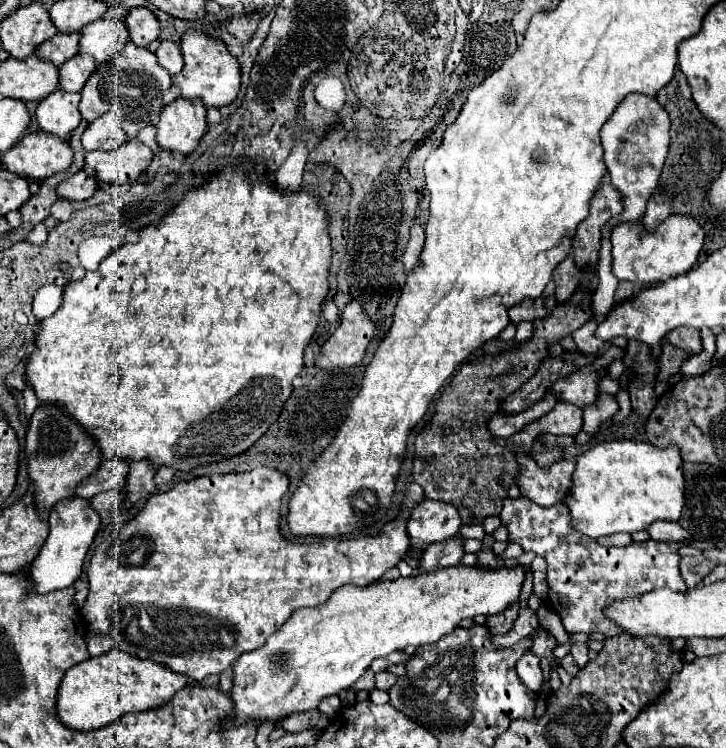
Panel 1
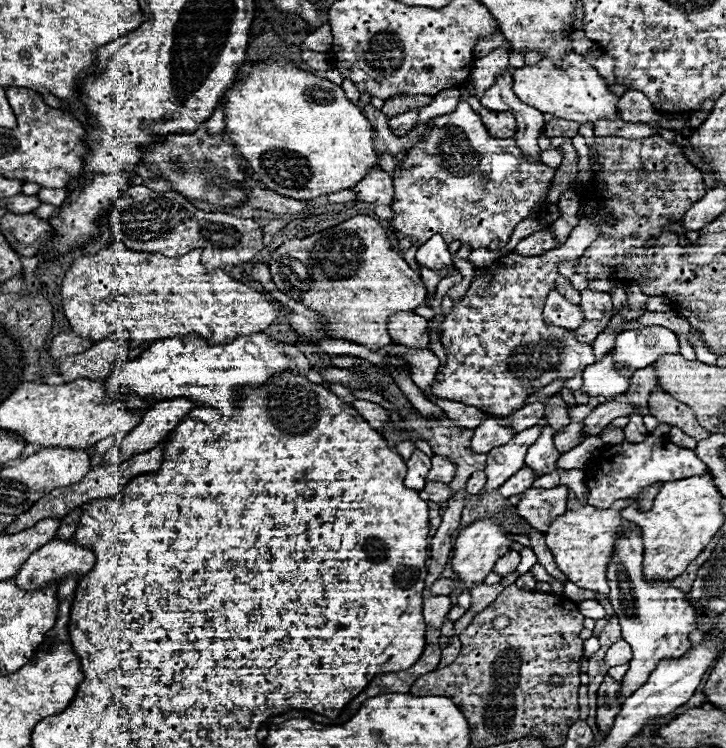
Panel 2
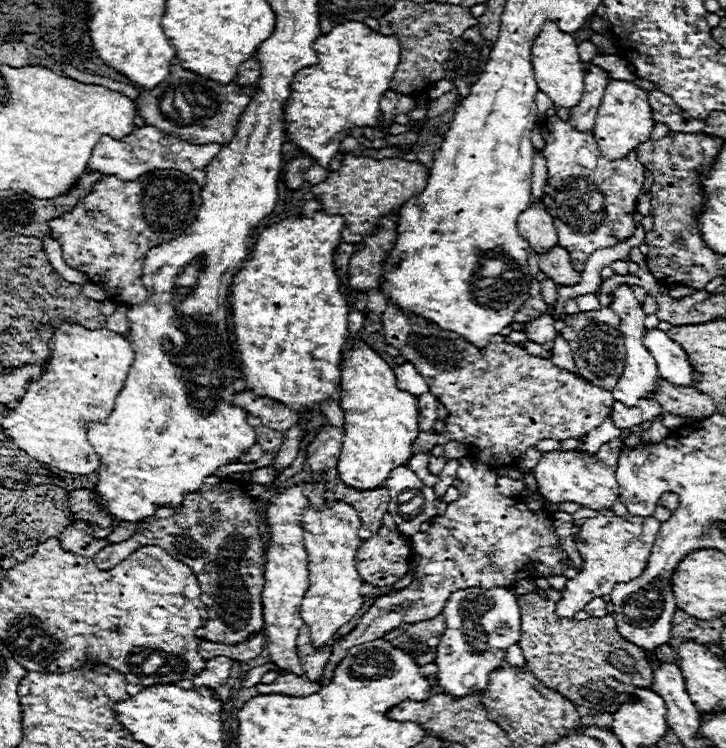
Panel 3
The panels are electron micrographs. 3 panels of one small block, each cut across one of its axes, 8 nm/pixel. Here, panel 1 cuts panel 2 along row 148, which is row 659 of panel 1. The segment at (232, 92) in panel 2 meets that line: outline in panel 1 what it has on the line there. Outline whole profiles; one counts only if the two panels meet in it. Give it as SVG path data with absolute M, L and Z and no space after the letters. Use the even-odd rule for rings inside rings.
M458 564L410 578L378 580L366 588L342 586L328 598L328 602L316 608L296 610L296 614L292 614L292 618L280 630L276 630L276 634L272 634L260 650L252 650L252 654L244 654L244 658L236 660L238 664L234 666L234 688L230 694L230 698L234 700L236 720L280 720L294 712L314 710L322 698L350 688L368 670L374 658L388 656L390 652L404 650L406 646L434 644L442 636L450 634L464 618L474 618L478 614L498 614L518 600L522 582L522 566L512 570L484 570Z

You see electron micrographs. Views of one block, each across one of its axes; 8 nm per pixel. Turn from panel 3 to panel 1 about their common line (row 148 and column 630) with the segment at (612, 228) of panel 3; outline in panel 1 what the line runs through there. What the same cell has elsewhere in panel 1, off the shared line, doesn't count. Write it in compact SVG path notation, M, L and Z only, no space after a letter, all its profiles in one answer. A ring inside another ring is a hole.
M520 496L520 498L506 498L504 500L504 508L500 512L500 520L502 524L508 528L508 542L516 542L520 544L524 550L532 550L536 556L542 556L548 562L548 600L546 604L550 608L554 608L554 612L560 616L566 632L576 634L576 632L602 632L606 636L616 636L622 634L624 630L616 628L614 622L610 618L606 618L604 610L608 608L608 604L616 602L616 600L628 600L628 598L636 598L638 594L668 586L674 592L686 592L686 584L684 578L680 576L680 554L678 548L684 544L664 544L664 542L632 542L630 546L624 548L604 548L600 546L596 540L592 538L584 538L584 534L576 532L572 528L572 520L570 520L570 510L564 504L556 504L550 508L538 506L536 502L530 502L528 498Z

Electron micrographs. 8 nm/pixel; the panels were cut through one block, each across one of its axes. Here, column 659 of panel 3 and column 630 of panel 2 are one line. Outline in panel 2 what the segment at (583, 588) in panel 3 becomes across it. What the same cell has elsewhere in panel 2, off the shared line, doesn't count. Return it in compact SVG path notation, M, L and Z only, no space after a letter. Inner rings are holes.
M576 502L572 510L568 510L564 516L558 516L550 524L550 528L544 532L544 538L558 568L568 576L570 582L592 592L608 594L610 586L606 580L606 572L608 572L608 564L614 552L614 544L626 530L632 530L632 528L634 524L622 518L620 514L616 514L612 508L596 510L588 504L584 506Z

